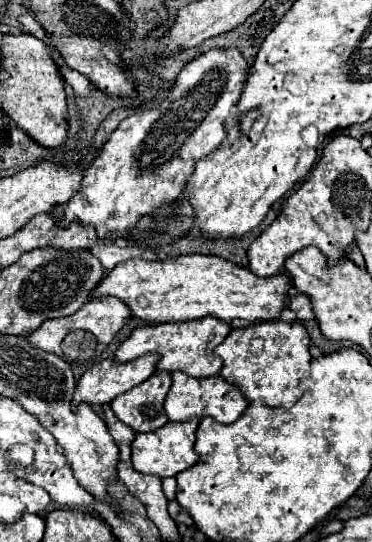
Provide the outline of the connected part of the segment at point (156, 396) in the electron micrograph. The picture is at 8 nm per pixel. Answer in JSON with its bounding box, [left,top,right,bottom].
[111,373,171,433]

